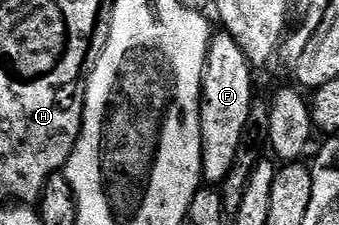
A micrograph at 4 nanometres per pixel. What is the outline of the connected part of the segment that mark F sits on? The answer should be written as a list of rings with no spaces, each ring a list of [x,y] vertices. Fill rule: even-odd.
[[[217,31],[209,42],[209,58],[205,64],[205,81],[201,84],[201,175],[210,186],[220,186],[235,164],[235,151],[239,143],[245,140],[247,115],[253,110],[253,73],[248,59],[243,55],[239,43],[227,32]]]

